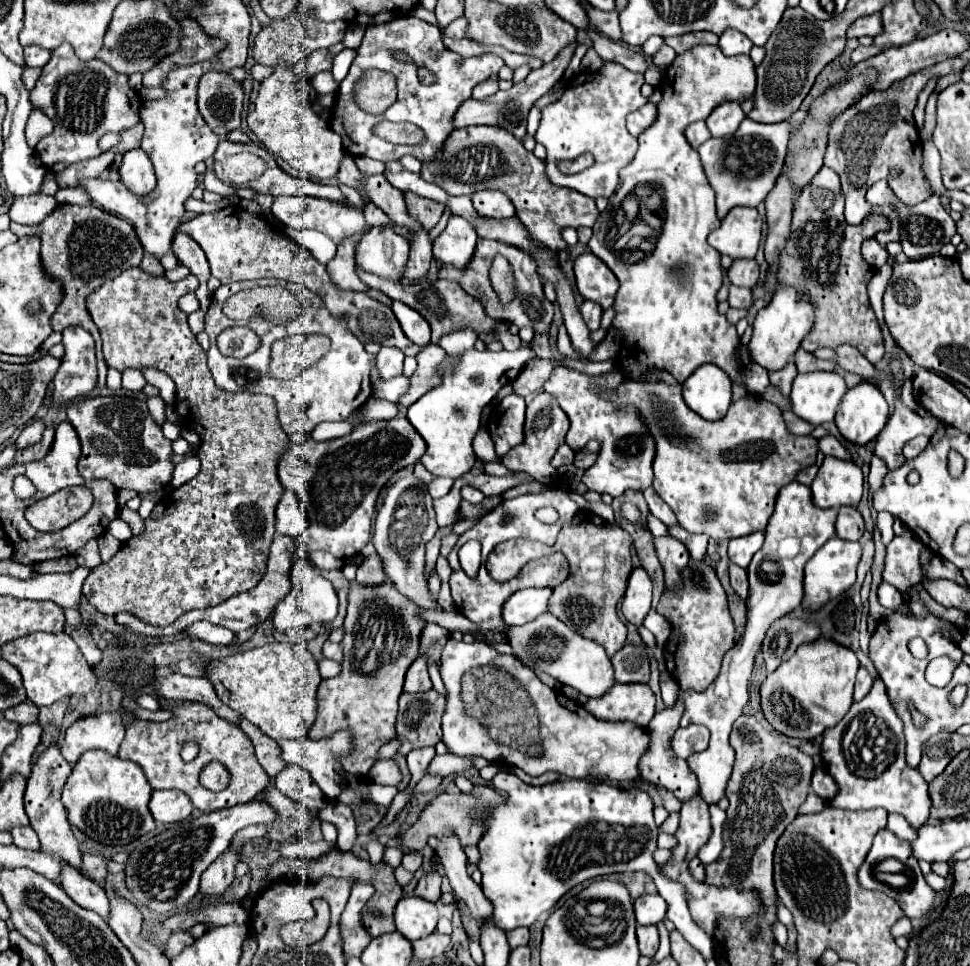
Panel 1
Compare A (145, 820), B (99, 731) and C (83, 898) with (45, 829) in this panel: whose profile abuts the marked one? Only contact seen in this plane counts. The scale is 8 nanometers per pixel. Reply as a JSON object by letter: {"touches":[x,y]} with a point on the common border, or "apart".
{"A":{"touches":[61,796]},"B":{"touches":[64,757]},"C":{"touches":[70,864]}}

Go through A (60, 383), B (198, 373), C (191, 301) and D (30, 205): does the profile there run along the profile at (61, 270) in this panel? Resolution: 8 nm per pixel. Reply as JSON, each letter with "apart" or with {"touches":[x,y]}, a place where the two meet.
{"A":{"touches":[93,345]},"B":{"touches":[92,319]},"C":"apart","D":{"touches":[34,224]}}

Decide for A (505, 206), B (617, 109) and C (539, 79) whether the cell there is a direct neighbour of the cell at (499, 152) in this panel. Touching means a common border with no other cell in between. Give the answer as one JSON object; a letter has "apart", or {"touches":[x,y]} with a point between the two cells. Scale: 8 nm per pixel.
{"A":{"touches":[502,192]},"B":{"touches":[565,186]},"C":{"touches":[491,125]}}

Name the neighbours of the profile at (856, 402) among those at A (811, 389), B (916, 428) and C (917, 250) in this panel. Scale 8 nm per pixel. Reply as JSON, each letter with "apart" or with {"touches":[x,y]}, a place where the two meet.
{"A":{"touches":[838,404]},"B":{"touches":[883,428]},"C":"apart"}

